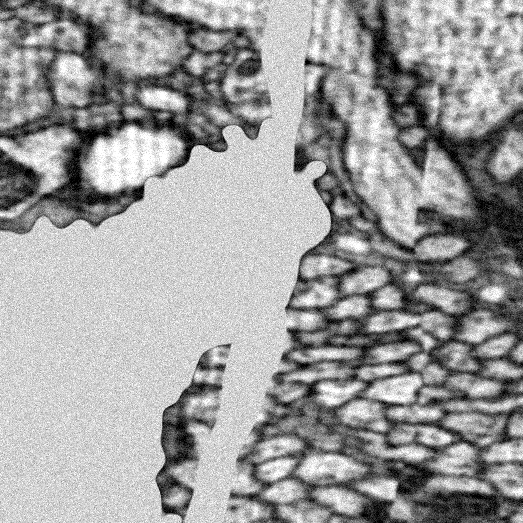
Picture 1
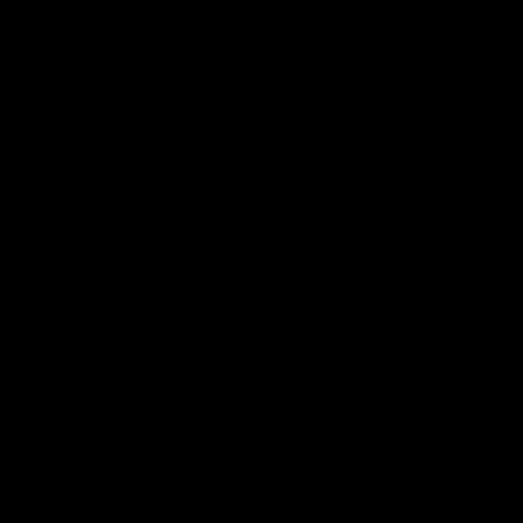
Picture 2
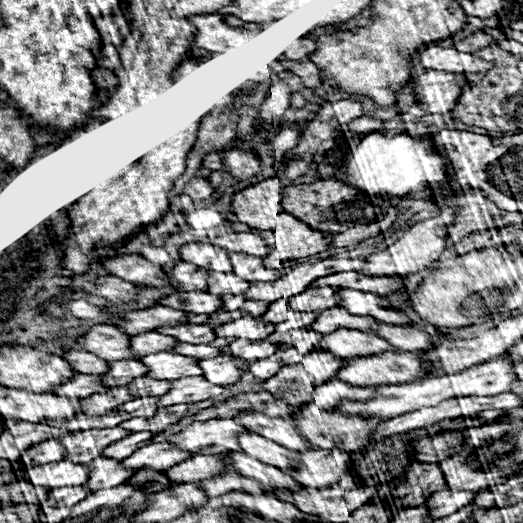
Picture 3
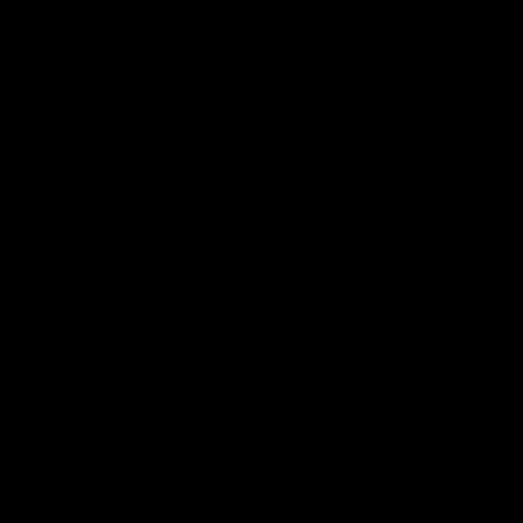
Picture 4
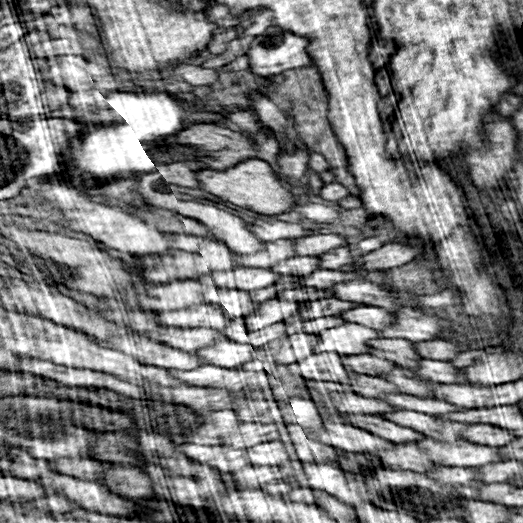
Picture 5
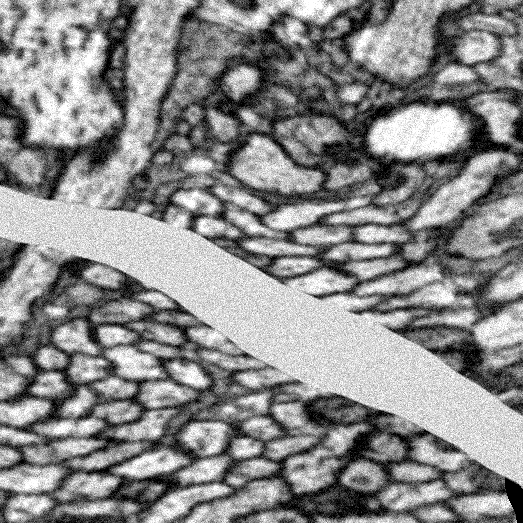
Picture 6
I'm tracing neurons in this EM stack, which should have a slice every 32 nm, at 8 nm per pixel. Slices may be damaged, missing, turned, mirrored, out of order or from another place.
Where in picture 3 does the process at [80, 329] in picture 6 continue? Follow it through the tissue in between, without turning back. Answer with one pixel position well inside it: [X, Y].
[104, 341]

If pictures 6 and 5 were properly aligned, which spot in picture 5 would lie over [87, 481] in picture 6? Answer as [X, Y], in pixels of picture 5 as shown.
[397, 450]

